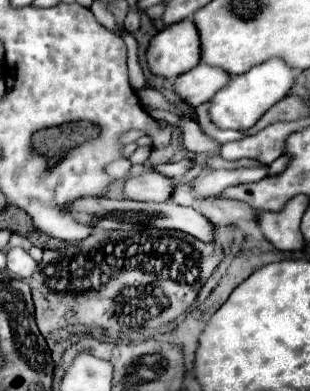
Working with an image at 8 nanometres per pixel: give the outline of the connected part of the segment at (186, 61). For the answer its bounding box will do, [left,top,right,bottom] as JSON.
[147,19,201,79]

